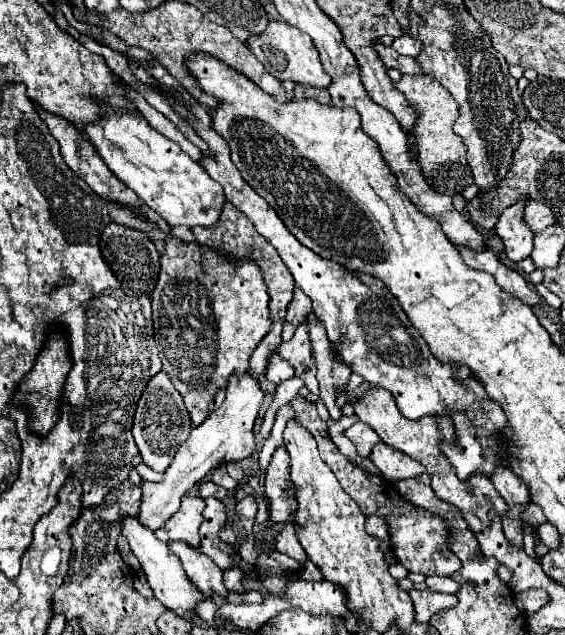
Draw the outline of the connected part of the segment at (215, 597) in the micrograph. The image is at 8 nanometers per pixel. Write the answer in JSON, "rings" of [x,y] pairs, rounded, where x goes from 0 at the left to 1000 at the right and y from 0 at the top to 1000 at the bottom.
{"rings":[[[304,855],[301,865],[319,877],[322,893],[329,899],[329,906],[336,909],[336,915],[361,934],[372,940],[372,946],[382,956],[400,953],[400,940],[404,940],[404,928],[393,915],[393,899],[358,871],[347,871],[340,865],[333,865],[333,858],[326,855]]]}

